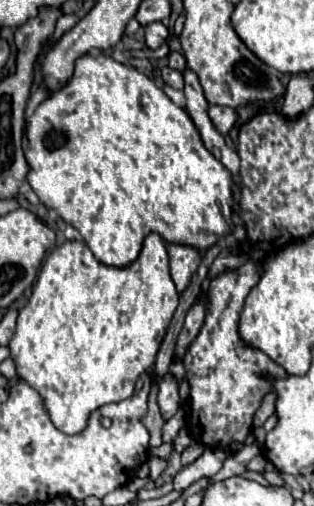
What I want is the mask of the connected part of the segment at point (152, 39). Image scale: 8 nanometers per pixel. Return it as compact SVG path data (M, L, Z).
M164 23L146 25L144 31L146 31L146 45L148 45L150 49L158 49L158 47L166 41L166 37L168 37L168 29L166 29Z

